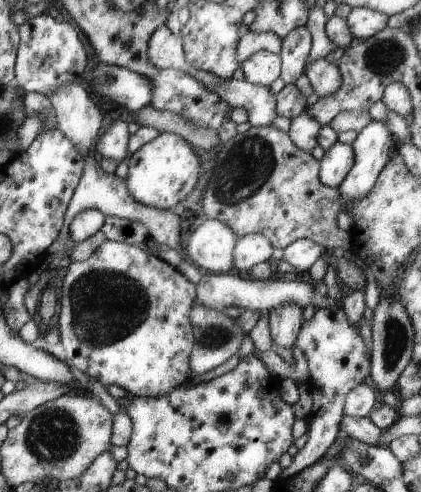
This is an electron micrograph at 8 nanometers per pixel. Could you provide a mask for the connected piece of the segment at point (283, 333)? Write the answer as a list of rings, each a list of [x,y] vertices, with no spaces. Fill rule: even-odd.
[[[284,304],[270,310],[269,327],[273,351],[276,348],[294,347],[294,340],[304,322],[302,312],[300,304]]]

